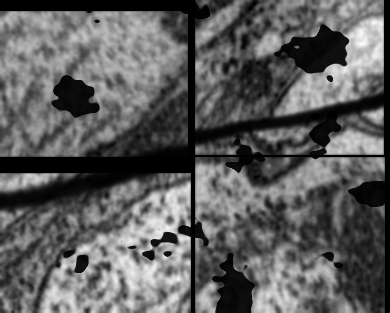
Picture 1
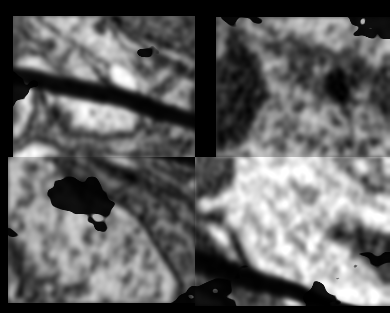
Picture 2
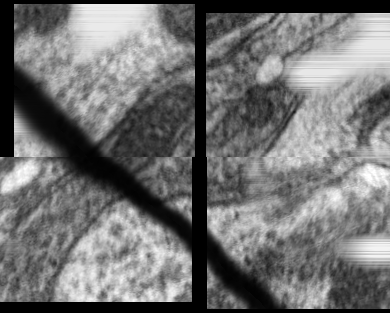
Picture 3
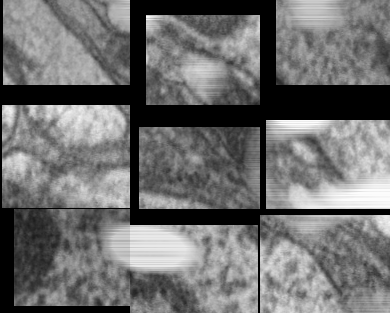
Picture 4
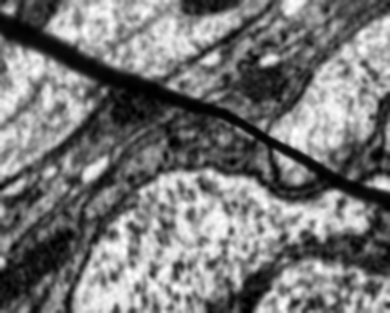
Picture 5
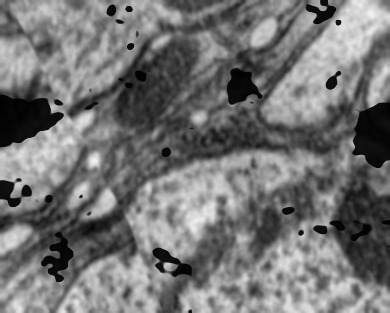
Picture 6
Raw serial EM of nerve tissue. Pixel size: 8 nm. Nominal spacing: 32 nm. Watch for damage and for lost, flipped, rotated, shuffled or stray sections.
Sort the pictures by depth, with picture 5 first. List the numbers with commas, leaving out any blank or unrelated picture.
5, 1, 3, 4, 6, 2

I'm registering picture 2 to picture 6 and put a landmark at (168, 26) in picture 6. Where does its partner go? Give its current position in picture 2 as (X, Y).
(212, 217)

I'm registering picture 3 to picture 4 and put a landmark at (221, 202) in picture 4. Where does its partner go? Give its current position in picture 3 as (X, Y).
(162, 192)

